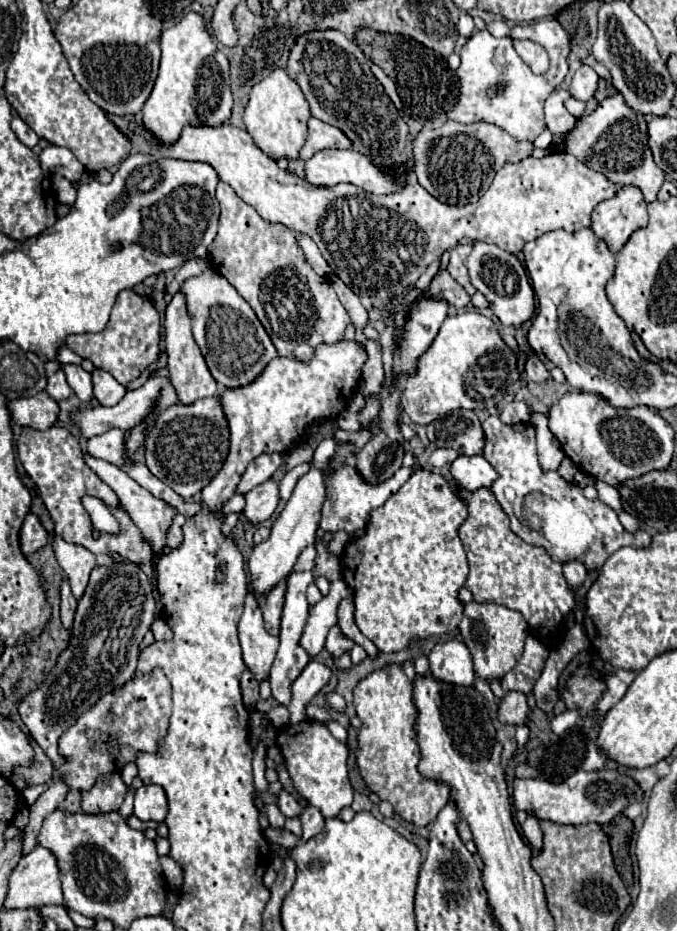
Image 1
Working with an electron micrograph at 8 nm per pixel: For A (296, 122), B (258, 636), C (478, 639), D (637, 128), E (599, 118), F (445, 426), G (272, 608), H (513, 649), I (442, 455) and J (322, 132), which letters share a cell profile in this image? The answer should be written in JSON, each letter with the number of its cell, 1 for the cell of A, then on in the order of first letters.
{"A":1,"B":2,"C":3,"D":4,"E":4,"F":5,"G":6,"H":3,"I":7,"J":8}

